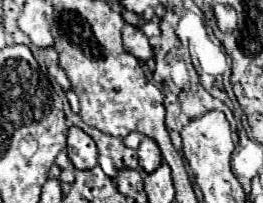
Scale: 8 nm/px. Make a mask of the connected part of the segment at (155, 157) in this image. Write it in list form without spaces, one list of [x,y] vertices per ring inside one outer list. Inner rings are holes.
[[[144,137],[140,147],[138,147],[138,157],[140,157],[140,167],[146,173],[152,173],[154,169],[158,169],[162,165],[162,155],[160,149],[156,145],[156,141],[152,141],[150,137]]]

